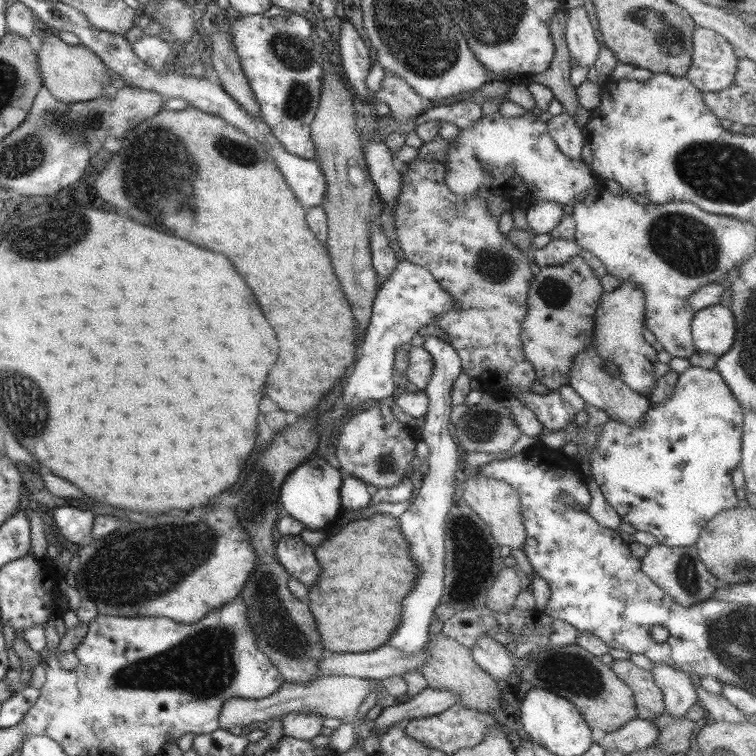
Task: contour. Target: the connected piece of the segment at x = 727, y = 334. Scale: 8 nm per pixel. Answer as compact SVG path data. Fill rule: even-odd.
M720 303L694 313L691 333L698 351L717 357L728 352L735 339L736 323L731 308Z

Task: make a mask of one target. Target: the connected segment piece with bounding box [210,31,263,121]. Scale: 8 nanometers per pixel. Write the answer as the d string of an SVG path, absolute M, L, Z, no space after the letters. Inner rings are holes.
M215 31L210 33L210 38L212 64L222 83L222 89L240 104L240 109L246 111L250 119L262 121L260 106L242 70L240 59L231 41L231 34L227 31Z

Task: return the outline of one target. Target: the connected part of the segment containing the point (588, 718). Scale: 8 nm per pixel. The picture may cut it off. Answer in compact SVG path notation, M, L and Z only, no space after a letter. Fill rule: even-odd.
M578 644L545 648L532 654L523 671L517 673L516 682L521 681L529 682L532 687L548 689L550 692L555 692L556 696L562 696L568 702L572 702L591 730L602 730L604 734L614 732L637 717L633 690L616 676L611 667L602 663L601 657L590 654L584 648L580 648Z

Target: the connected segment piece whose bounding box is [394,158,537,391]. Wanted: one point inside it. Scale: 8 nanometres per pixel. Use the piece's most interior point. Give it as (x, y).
(456, 238)

